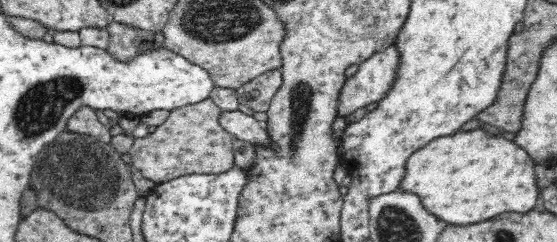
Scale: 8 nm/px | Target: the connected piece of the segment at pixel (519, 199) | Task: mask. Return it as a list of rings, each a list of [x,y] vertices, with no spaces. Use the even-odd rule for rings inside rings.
[[[482,128],[457,132],[457,135],[445,139],[434,139],[433,143],[413,153],[407,161],[407,171],[401,181],[400,190],[419,193],[429,211],[433,211],[439,219],[457,225],[487,221],[507,211],[529,213],[537,207],[539,201],[535,161],[529,157],[529,153],[515,141],[503,139],[501,135],[491,135]]]

